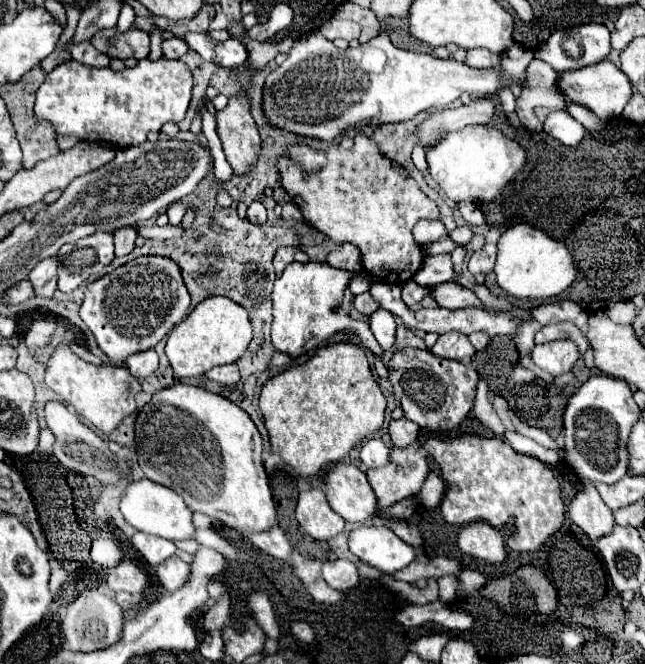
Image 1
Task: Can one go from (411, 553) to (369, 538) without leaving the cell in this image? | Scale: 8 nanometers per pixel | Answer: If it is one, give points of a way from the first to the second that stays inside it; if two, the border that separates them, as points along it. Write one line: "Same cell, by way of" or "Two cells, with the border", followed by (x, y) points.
Same cell, by way of (390, 550)

